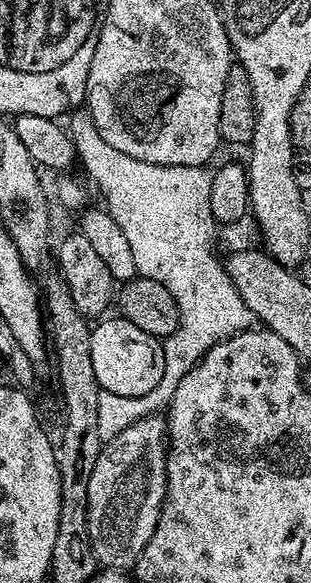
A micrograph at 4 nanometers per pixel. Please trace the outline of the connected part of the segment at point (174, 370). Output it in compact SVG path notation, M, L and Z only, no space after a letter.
M79 107L69 117L68 132L77 160L80 165L82 161L87 175L106 196L104 208L116 219L120 231L124 231L138 276L156 279L168 287L178 304L176 331L162 341L164 375L160 383L148 395L140 395L142 401L118 401L115 395L102 397L102 405L96 403L96 431L102 429L100 439L105 443L116 439L132 423L165 410L180 379L192 371L198 360L225 337L251 328L256 318L248 311L240 291L236 291L223 258L214 254L216 222L210 210L211 174L202 167L157 165L132 159L132 155L124 155L124 151L116 151L116 147L104 143L89 109Z

